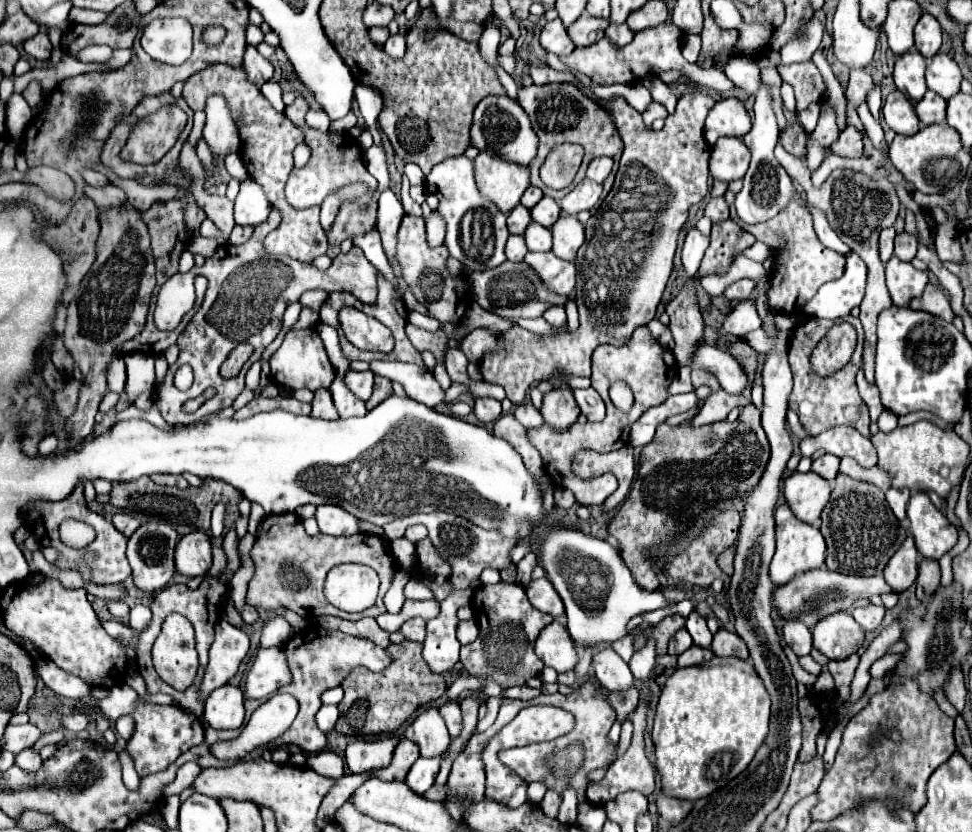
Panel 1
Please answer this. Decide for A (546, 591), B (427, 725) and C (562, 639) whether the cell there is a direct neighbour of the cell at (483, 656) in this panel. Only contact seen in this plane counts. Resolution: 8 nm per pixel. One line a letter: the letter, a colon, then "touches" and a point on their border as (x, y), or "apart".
A: touches (534, 606)
B: apart
C: touches (535, 642)

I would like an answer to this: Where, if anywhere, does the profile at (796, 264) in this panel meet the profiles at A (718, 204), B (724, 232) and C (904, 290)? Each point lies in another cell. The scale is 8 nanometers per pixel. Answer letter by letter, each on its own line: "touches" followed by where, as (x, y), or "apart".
A: touches (728, 206)
B: touches (743, 228)
C: apart

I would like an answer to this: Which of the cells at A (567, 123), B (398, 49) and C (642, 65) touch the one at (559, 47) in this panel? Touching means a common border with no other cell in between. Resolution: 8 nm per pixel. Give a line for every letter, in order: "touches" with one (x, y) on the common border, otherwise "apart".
A: apart
B: apart
C: touches (569, 54)

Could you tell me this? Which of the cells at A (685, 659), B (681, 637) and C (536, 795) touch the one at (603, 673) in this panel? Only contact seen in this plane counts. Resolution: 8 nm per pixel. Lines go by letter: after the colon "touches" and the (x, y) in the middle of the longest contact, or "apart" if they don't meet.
A: apart
B: apart
C: apart

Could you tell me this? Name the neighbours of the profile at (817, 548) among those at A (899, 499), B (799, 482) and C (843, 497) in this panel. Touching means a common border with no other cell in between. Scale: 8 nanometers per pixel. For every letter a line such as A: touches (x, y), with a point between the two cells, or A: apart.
A: apart
B: touches (799, 518)
C: touches (822, 534)

